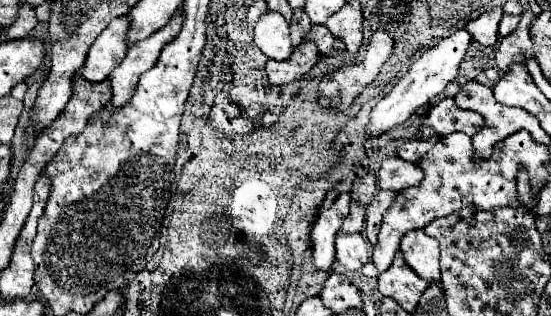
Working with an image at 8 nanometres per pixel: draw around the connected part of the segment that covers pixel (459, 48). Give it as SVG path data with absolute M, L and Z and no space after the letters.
M460 29L460 31L452 33L448 39L434 45L432 49L424 51L422 57L398 81L398 85L392 87L392 91L384 99L380 99L376 103L376 107L372 109L370 123L366 125L368 137L380 137L380 135L392 131L394 127L402 125L408 117L412 117L420 107L428 105L436 95L440 95L444 91L444 87L458 75L458 67L462 63L462 57L464 57L468 45L470 45L470 39L472 39L470 33L466 29Z

